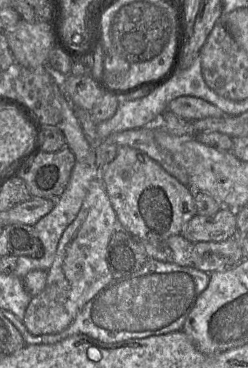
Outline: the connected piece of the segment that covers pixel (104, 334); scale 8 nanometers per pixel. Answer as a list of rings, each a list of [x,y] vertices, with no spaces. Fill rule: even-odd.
[[[149,258],[137,271],[120,278],[113,278],[106,287],[82,307],[71,324],[61,332],[33,335],[25,328],[27,333],[22,333],[22,337],[26,345],[55,344],[73,334],[84,334],[105,343],[117,343],[179,331],[183,328],[198,296],[207,288],[209,281],[209,273],[194,267],[180,266]]]

